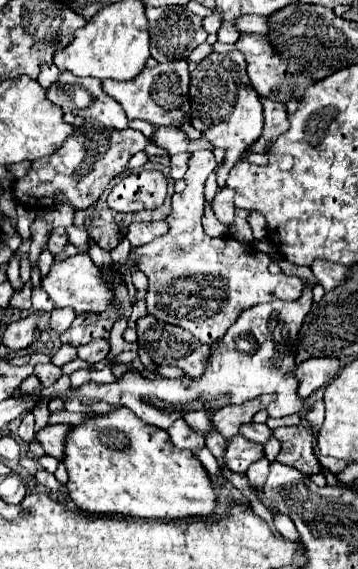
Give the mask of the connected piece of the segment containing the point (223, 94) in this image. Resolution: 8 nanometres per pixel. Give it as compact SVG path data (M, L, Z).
M231 51L227 53L227 57L211 53L207 59L203 59L197 67L197 77L193 77L193 83L189 87L193 109L191 123L205 125L205 131L201 131L203 139L207 139L213 149L225 151L223 163L215 169L219 185L225 185L231 167L245 157L245 153L263 133L263 107L253 85L249 85L249 77L245 73L245 59L239 51Z

